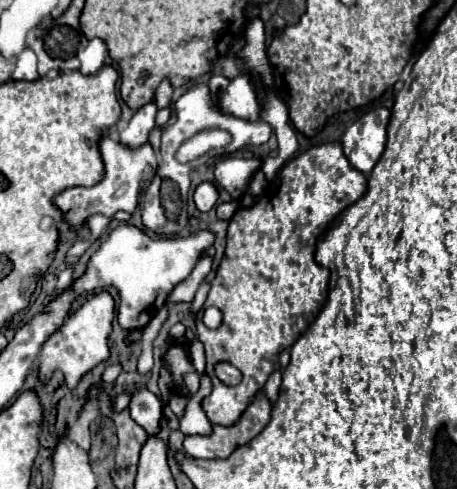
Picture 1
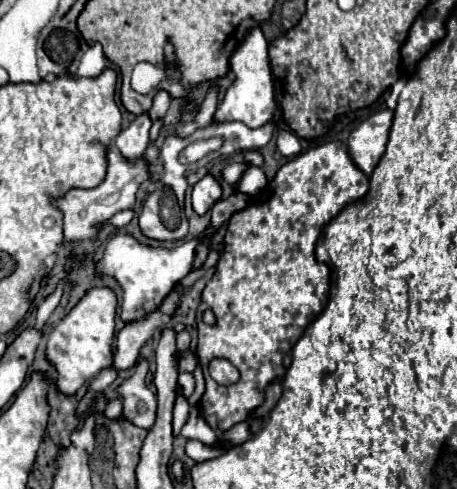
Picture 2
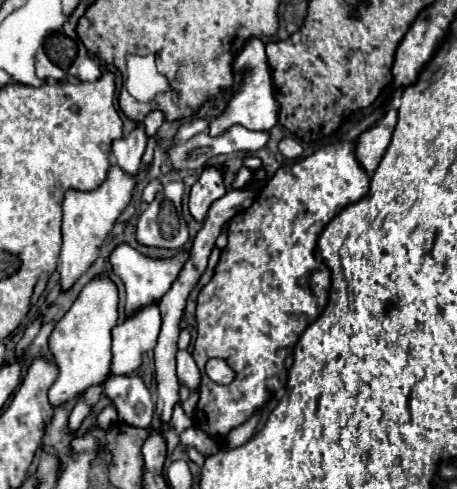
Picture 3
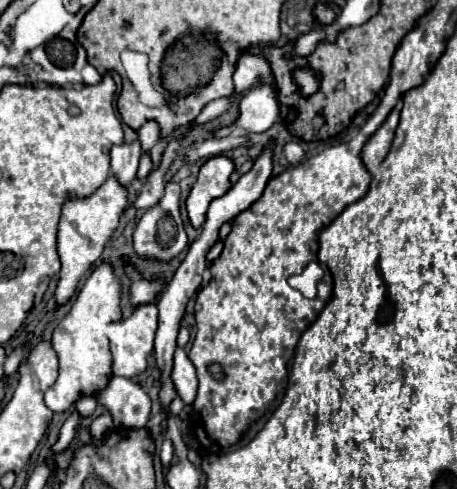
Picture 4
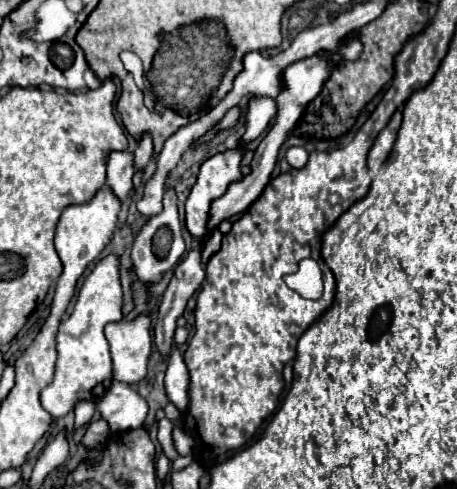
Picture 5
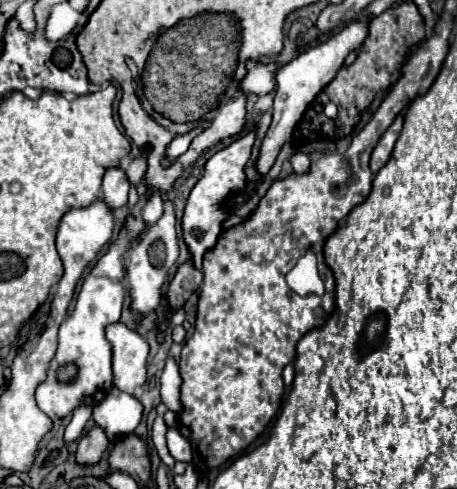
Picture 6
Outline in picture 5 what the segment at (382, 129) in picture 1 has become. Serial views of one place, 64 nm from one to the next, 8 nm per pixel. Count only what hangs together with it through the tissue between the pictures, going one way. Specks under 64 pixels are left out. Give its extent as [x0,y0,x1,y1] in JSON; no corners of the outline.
[368,112,402,170]

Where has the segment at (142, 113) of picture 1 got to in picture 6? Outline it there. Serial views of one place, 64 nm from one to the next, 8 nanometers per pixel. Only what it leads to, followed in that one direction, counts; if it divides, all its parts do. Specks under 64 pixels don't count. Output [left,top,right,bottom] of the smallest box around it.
[100,168,130,210]

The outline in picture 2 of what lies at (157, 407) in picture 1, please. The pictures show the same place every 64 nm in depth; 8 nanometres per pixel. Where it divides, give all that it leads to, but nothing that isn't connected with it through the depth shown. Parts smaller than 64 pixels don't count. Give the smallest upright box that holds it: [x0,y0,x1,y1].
[116,358,156,428]

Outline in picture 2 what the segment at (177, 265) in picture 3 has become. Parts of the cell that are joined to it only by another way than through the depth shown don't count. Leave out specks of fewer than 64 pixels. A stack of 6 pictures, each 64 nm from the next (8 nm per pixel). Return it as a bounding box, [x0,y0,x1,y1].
[98,232,198,322]

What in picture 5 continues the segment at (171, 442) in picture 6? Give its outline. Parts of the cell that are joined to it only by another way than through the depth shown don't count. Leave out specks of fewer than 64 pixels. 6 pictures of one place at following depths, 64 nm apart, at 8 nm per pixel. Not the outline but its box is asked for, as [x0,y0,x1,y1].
[172,426,194,456]

